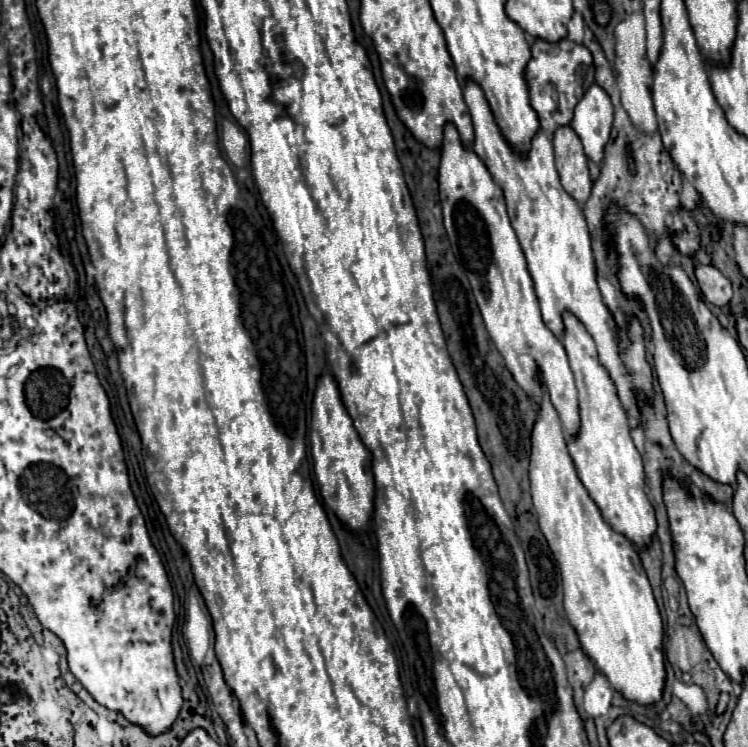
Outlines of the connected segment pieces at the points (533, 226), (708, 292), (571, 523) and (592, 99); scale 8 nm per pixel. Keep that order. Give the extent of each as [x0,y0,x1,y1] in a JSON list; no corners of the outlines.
[[464,80,652,408],[696,266,732,306],[530,376,664,704],[570,84,612,166]]

